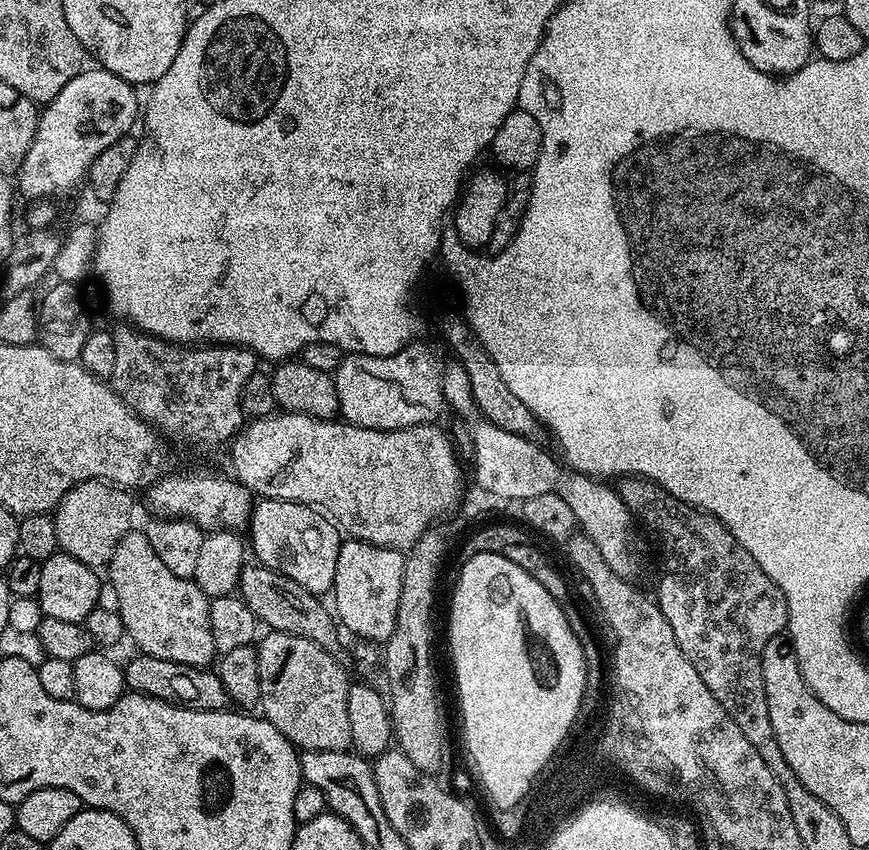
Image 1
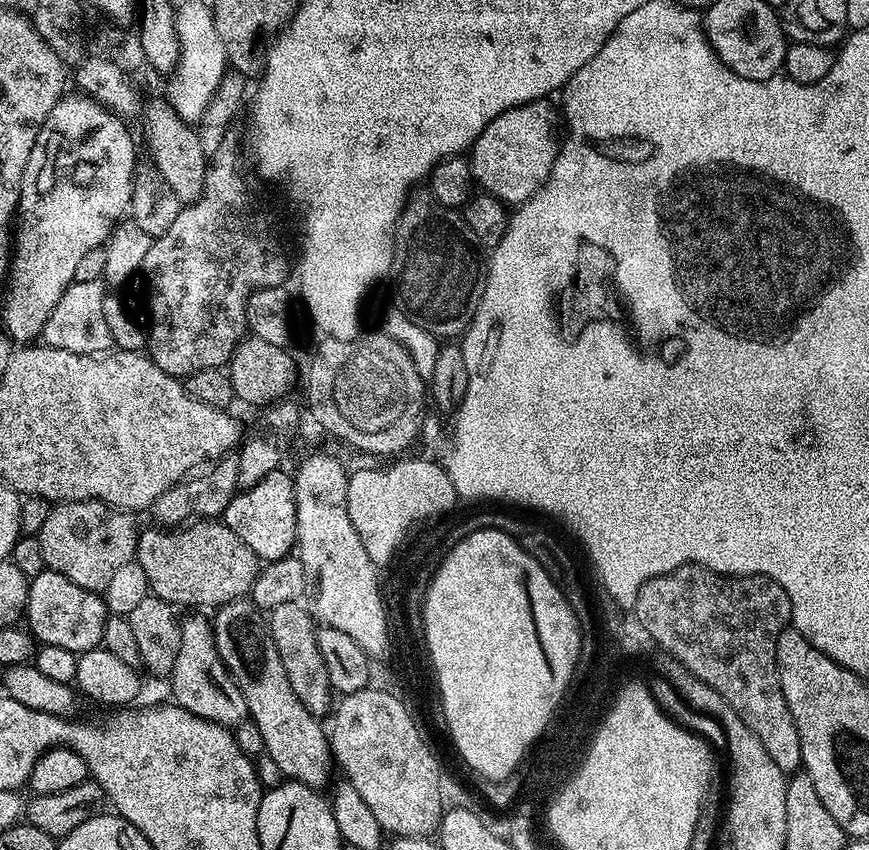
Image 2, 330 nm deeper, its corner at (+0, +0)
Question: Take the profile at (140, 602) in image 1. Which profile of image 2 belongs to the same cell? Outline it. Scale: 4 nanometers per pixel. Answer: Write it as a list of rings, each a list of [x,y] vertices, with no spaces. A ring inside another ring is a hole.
[[[188,614],[188,617],[183,617],[180,626],[180,653],[178,658],[174,658],[170,673],[171,699],[198,718],[215,724],[235,726],[248,716],[246,698],[242,698],[242,690],[226,670],[216,649],[209,617],[204,616],[207,615]]]

